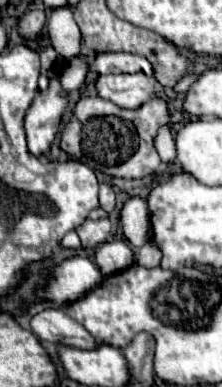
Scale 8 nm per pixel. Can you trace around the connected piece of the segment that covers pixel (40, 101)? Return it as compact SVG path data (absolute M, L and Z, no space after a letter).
M55 74L49 80L49 88L35 94L35 100L25 116L27 144L31 154L41 156L49 150L51 142L59 134L59 124L67 110L67 104L67 94L61 88L59 74Z

